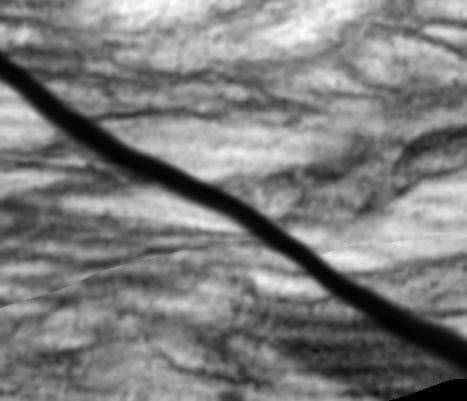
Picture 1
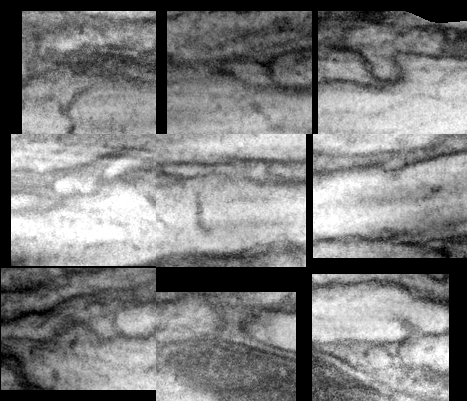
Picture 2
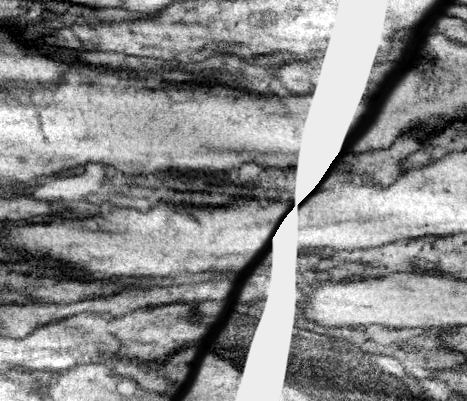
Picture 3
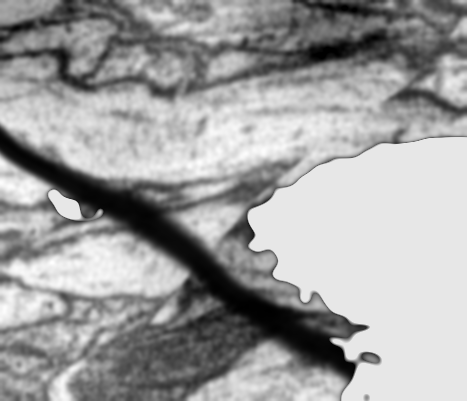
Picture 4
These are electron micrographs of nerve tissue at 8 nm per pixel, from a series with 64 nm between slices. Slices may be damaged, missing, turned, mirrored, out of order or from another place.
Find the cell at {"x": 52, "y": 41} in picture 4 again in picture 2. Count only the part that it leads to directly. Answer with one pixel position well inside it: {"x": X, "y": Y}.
{"x": 379, "y": 45}

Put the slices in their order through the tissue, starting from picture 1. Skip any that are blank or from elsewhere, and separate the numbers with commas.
1, 3, 4, 2

